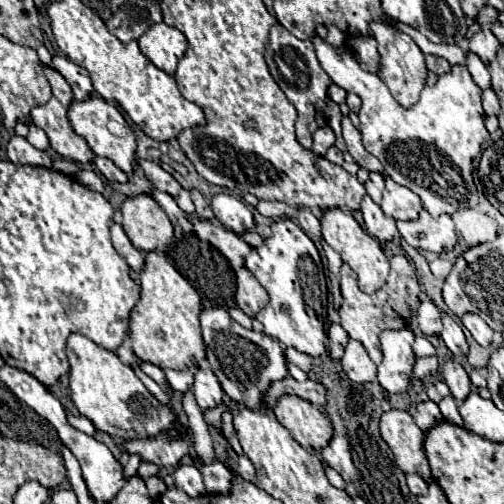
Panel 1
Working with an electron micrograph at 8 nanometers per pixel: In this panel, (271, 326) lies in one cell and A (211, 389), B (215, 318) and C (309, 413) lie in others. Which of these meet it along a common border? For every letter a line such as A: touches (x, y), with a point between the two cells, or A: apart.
A: apart
B: touches (272, 336)
C: apart

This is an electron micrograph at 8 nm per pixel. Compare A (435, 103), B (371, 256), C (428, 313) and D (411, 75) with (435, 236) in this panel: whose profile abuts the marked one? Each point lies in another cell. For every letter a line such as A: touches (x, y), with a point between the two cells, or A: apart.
A: touches (435, 216)
B: apart
C: apart
D: apart

